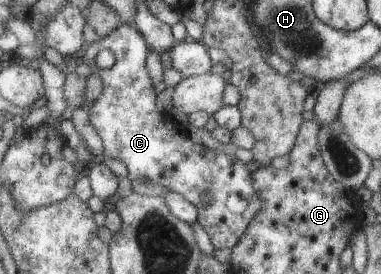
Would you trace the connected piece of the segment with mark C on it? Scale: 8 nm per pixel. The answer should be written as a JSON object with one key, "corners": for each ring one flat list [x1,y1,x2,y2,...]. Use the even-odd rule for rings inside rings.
{"corners":[[122,23,109,36,88,44,83,62,90,67,93,74,101,76,104,83,103,94,97,98,97,102,89,108,88,112,90,122,104,144,103,154,111,159,122,161,128,169,127,178,130,181,146,180,181,194,187,202,195,206,197,222,209,237,213,249,231,249,243,235,251,218,255,217,262,206,262,202,259,201,259,196,253,188,253,182,251,182,251,171,247,169,247,164,236,160,233,153,225,154,222,150,205,148,205,146,191,142,189,136,185,132,181,132,177,128,177,124,171,120,171,115,161,112,157,108,155,84,147,70,147,54,150,51,151,48,145,36,135,24],[104,48,109,48,114,53,116,63,111,68,103,70,97,66,97,54],[207,194,211,196,209,202,205,200]]}

